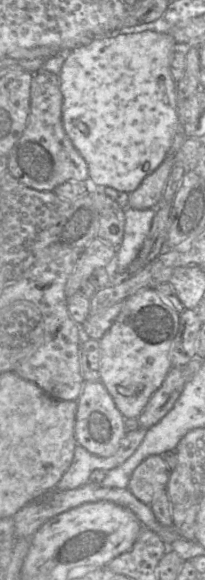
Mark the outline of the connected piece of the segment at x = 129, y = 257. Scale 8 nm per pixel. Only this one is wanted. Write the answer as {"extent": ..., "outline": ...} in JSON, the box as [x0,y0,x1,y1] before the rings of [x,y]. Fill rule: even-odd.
{"extent":[104,207,155,286],"outline":[[[127,207],[124,209],[124,215],[125,224],[122,242],[116,248],[114,258],[104,268],[110,278],[109,286],[119,284],[129,277],[126,269],[143,247],[155,215],[155,208],[138,210]],[[116,271],[123,274],[115,274]]]}

